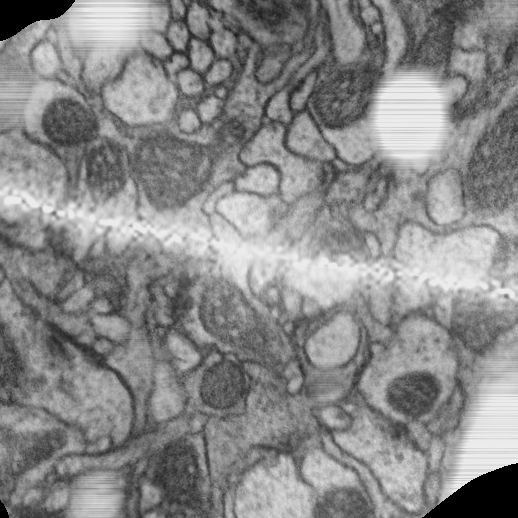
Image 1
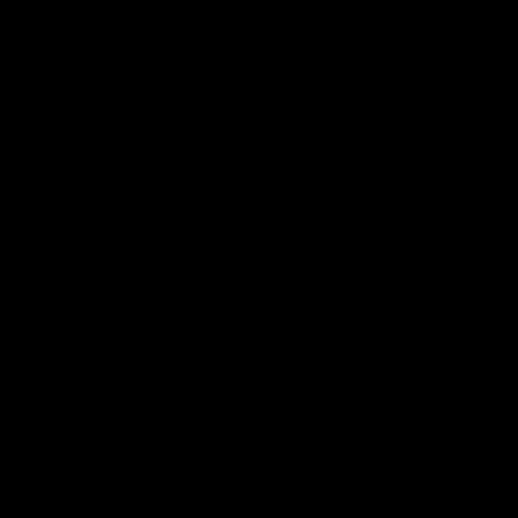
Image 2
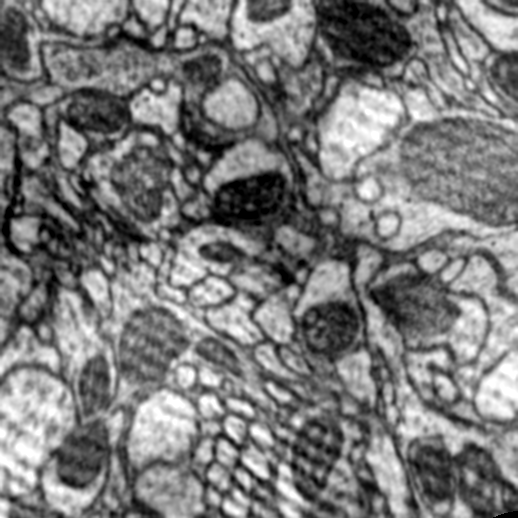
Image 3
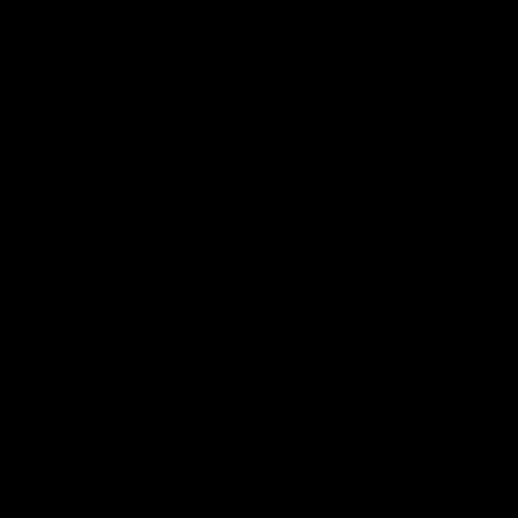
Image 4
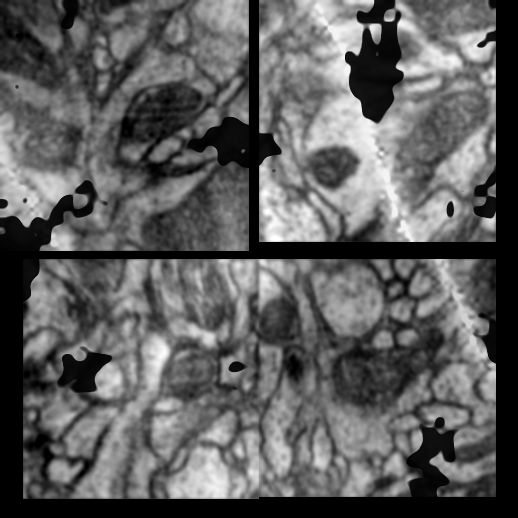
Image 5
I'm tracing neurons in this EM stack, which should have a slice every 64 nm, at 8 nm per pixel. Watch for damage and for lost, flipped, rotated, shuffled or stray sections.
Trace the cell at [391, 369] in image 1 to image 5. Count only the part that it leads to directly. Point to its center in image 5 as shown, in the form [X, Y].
[341, 166]

